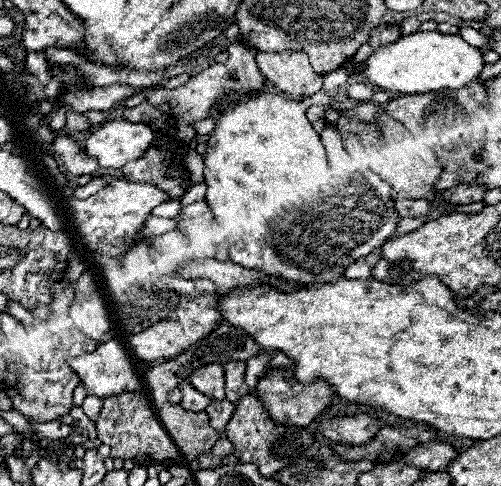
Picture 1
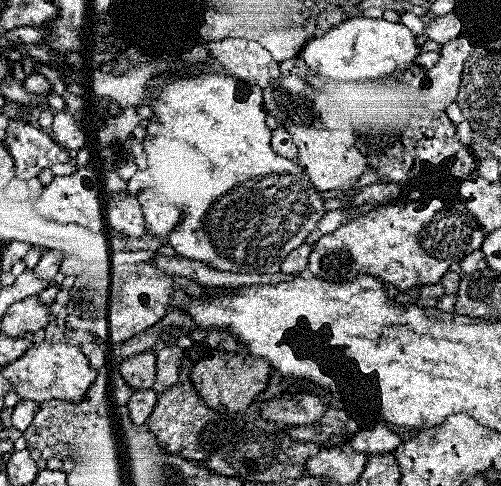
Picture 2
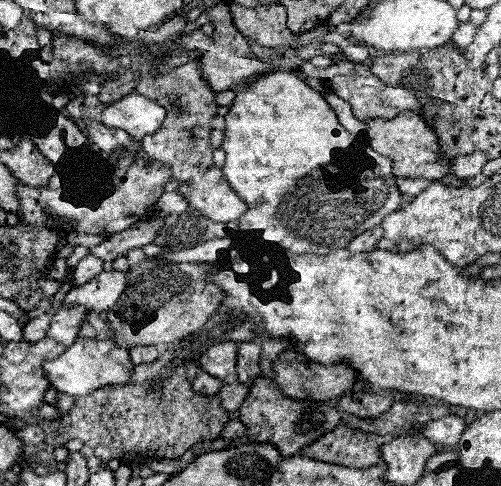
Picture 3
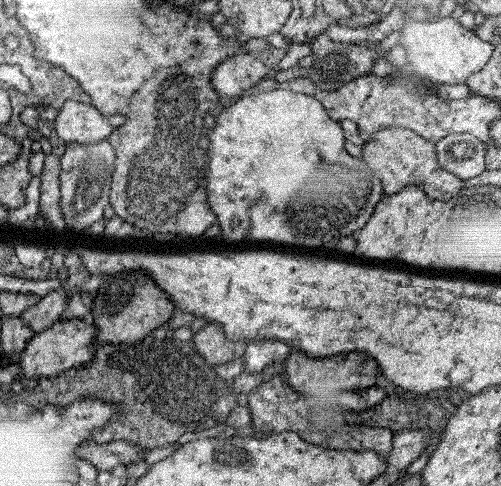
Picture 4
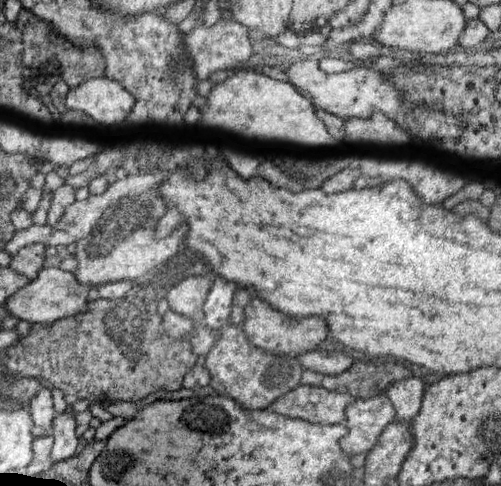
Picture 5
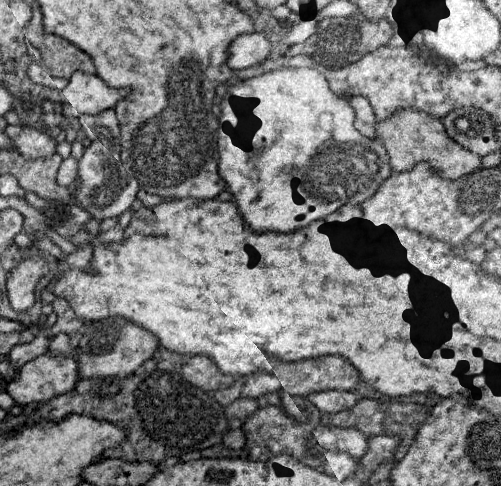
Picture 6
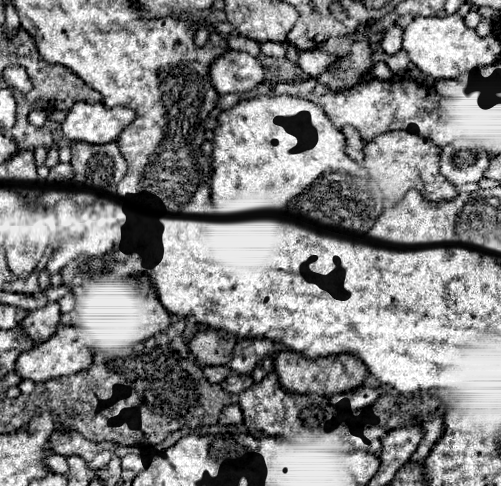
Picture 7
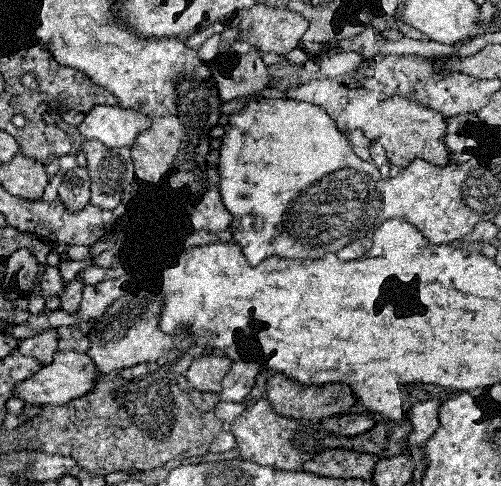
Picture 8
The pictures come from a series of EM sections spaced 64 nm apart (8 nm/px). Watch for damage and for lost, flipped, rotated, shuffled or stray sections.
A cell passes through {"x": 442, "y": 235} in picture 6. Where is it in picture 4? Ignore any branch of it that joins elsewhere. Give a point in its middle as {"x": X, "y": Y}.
{"x": 434, "y": 239}

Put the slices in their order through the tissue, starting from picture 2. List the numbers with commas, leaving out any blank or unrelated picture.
2, 1, 3, 5, 8, 7, 4, 6

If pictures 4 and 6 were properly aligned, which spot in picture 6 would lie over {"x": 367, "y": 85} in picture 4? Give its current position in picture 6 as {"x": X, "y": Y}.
{"x": 374, "y": 60}

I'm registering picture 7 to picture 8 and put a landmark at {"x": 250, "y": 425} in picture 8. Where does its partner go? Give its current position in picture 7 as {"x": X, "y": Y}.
{"x": 256, "y": 398}

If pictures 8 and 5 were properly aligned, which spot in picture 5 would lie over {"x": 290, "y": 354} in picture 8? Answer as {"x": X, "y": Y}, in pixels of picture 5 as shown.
{"x": 271, "y": 284}

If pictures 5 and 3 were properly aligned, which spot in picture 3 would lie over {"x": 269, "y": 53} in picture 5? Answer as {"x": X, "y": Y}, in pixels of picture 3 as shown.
{"x": 268, "y": 53}

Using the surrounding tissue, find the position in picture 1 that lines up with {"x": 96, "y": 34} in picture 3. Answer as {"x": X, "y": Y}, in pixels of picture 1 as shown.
{"x": 89, "y": 54}

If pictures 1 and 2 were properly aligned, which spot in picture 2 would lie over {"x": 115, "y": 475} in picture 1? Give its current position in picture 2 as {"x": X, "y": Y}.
{"x": 50, "y": 476}

